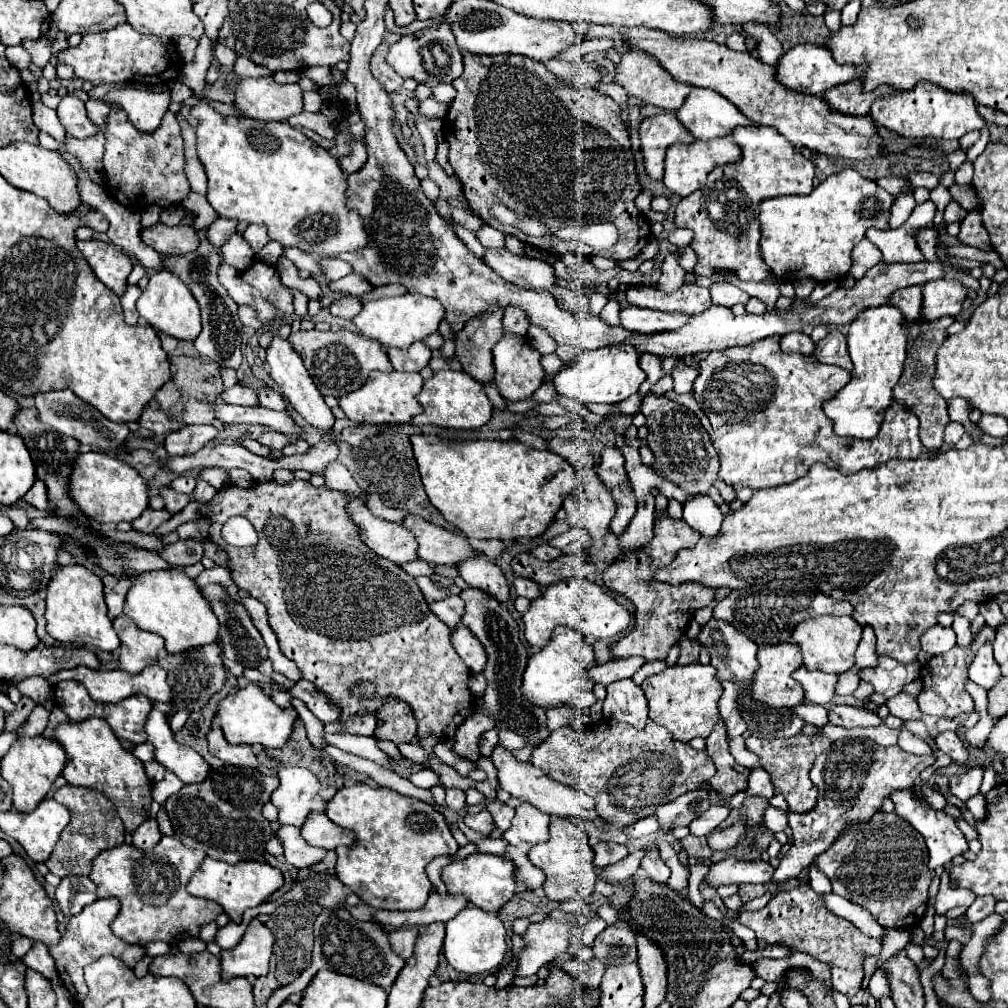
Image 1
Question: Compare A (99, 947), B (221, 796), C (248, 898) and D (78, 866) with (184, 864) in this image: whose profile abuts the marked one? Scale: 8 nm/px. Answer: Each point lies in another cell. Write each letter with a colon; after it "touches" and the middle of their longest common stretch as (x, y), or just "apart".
A: touches (120, 937)
B: touches (188, 846)
C: touches (200, 896)
D: touches (100, 853)

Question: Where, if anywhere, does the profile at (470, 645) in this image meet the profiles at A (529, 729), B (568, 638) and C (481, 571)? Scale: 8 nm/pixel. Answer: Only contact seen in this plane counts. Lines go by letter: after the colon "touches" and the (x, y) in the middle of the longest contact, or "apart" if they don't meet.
A: touches (479, 642)
B: apart
C: apart

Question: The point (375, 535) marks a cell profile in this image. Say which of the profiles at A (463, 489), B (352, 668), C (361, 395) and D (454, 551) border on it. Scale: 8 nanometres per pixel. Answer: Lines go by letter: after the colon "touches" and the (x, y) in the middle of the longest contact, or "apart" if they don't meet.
A: apart
B: touches (364, 542)
C: apart
D: touches (414, 537)

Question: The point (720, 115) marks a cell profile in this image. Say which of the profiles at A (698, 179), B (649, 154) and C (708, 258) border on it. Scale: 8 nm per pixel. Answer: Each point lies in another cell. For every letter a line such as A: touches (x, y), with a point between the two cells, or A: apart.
A: touches (713, 138)
B: touches (684, 126)
C: touches (740, 126)

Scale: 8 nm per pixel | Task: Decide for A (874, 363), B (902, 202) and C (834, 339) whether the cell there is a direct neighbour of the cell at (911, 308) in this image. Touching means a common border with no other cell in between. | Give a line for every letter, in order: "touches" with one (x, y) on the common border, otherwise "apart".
A: touches (898, 309)
B: apart
C: apart

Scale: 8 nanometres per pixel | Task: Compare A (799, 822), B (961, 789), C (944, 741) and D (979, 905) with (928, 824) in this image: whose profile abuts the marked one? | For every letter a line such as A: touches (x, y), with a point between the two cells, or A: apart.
A: touches (899, 789)
B: apart
C: apart
D: apart

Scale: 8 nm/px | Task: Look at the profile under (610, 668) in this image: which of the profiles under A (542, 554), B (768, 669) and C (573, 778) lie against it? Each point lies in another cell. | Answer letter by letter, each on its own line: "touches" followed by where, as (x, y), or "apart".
A: apart
B: apart
C: apart

